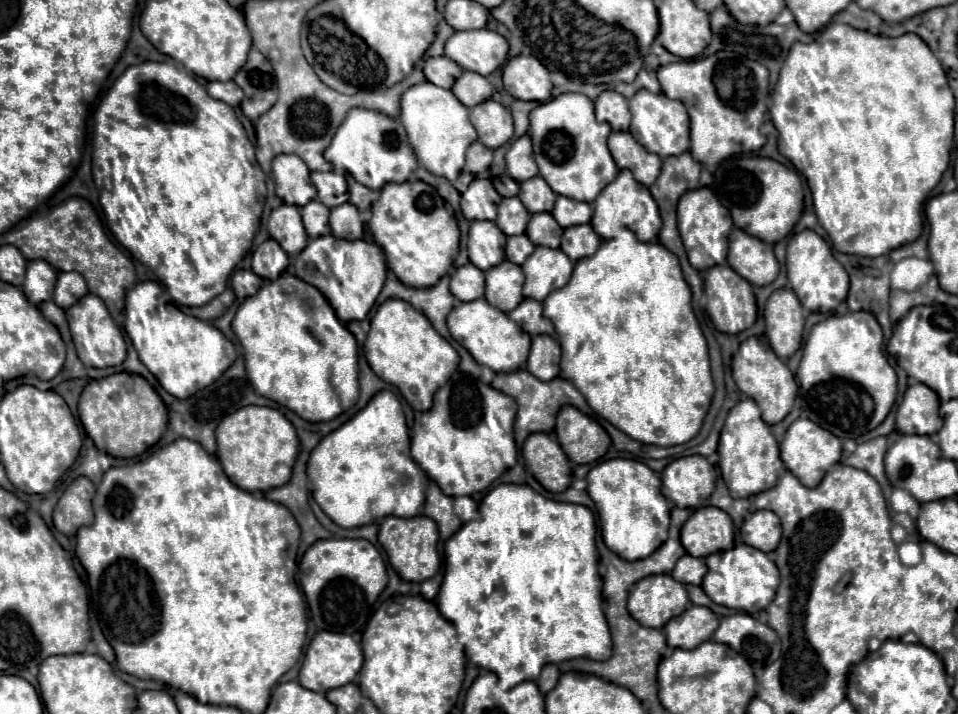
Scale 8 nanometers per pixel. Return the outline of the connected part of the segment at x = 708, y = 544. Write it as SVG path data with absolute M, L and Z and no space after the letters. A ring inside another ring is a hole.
M704 506L694 510L694 514L686 520L680 532L680 540L690 556L704 558L734 546L734 524L724 510Z

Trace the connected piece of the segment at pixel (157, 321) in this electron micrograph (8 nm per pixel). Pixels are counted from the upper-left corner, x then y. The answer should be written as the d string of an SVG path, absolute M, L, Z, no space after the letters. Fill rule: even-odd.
M138 282L126 294L124 330L142 364L158 378L162 388L184 400L210 386L236 360L234 344L210 322L180 312L158 282Z

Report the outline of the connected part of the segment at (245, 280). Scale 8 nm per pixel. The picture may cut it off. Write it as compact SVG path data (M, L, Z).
M236 270L232 274L232 288L238 300L254 296L262 286L262 278L252 270Z

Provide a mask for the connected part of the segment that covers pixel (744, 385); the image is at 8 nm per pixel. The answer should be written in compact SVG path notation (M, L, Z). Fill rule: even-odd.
M752 336L740 344L740 350L732 358L732 378L736 386L758 404L766 424L778 424L792 410L798 384L788 366L778 356L774 356L774 350L764 336Z

